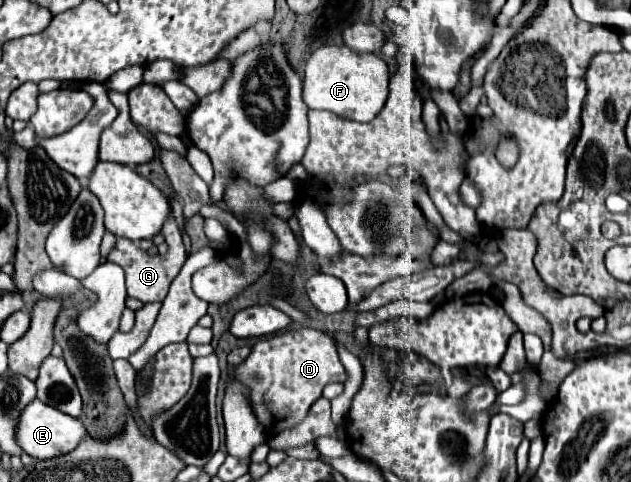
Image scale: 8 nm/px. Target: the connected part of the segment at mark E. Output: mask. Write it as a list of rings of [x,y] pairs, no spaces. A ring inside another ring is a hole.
[[[34,400],[22,412],[16,436],[18,436],[18,444],[22,446],[26,454],[38,460],[50,460],[54,456],[72,452],[82,442],[82,438],[88,436],[88,430],[80,418],[70,418],[68,414],[62,414],[60,410],[54,410],[52,406],[46,406],[44,402]]]

